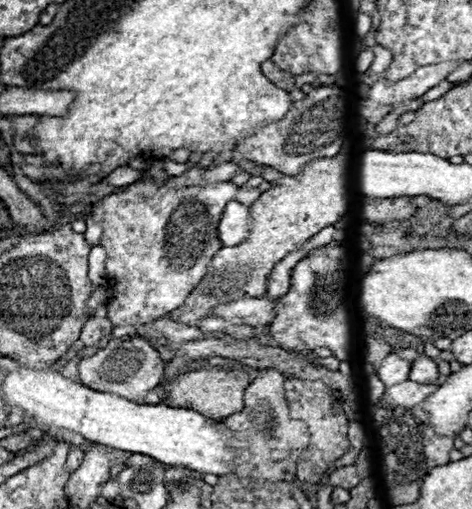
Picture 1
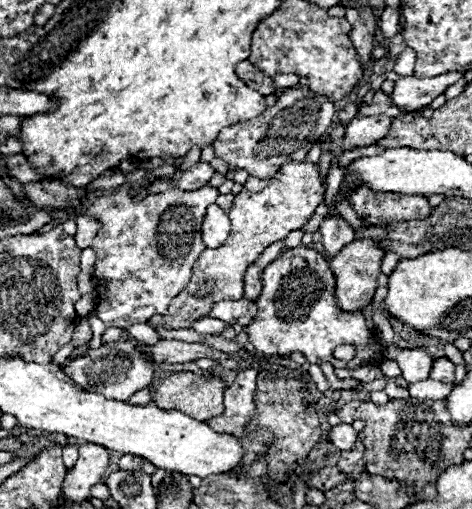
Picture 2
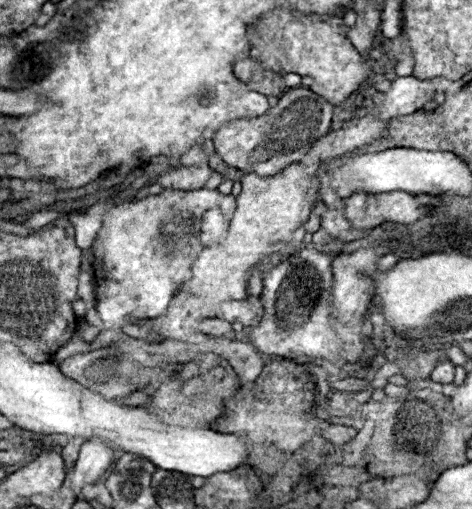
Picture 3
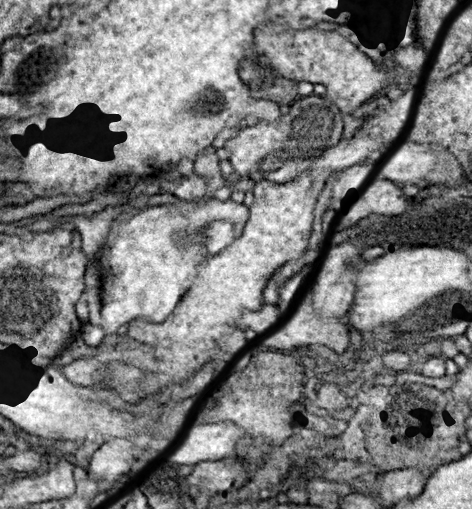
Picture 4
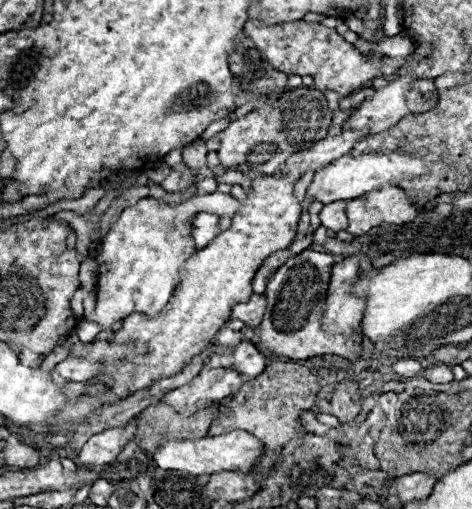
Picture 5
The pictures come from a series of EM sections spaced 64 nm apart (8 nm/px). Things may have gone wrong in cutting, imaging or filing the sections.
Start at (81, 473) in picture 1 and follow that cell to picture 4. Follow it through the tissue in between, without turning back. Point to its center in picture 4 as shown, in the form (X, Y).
(112, 461)

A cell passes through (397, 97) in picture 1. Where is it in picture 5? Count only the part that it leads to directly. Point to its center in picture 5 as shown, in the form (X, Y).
(388, 106)

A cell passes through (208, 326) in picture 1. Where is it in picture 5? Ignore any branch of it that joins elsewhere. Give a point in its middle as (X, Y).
(230, 339)

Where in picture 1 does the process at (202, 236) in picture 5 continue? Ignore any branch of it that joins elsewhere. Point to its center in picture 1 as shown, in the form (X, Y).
(234, 221)

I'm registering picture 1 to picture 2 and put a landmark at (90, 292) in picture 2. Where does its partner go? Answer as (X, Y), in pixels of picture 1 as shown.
(98, 291)

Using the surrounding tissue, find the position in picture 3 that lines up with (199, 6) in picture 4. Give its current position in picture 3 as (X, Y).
(193, 2)

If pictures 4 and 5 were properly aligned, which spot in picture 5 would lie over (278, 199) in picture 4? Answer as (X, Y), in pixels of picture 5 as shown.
(266, 191)

